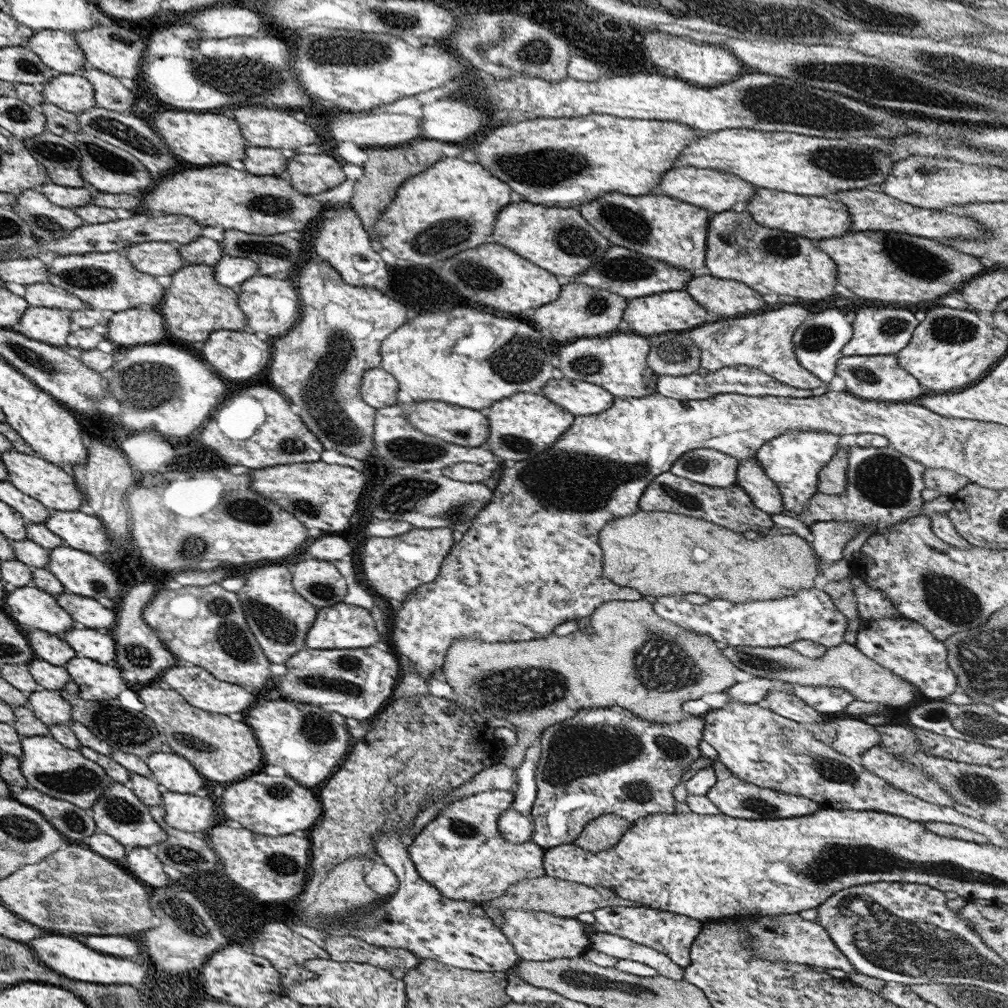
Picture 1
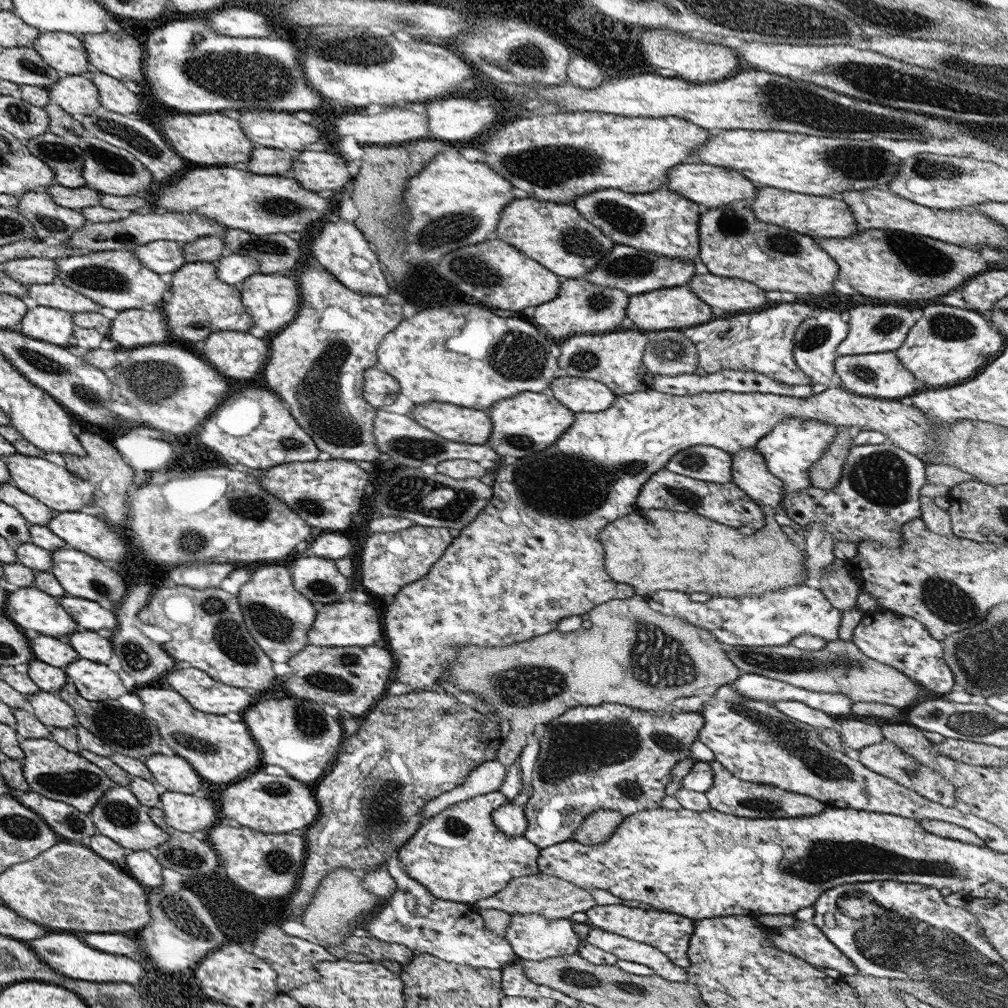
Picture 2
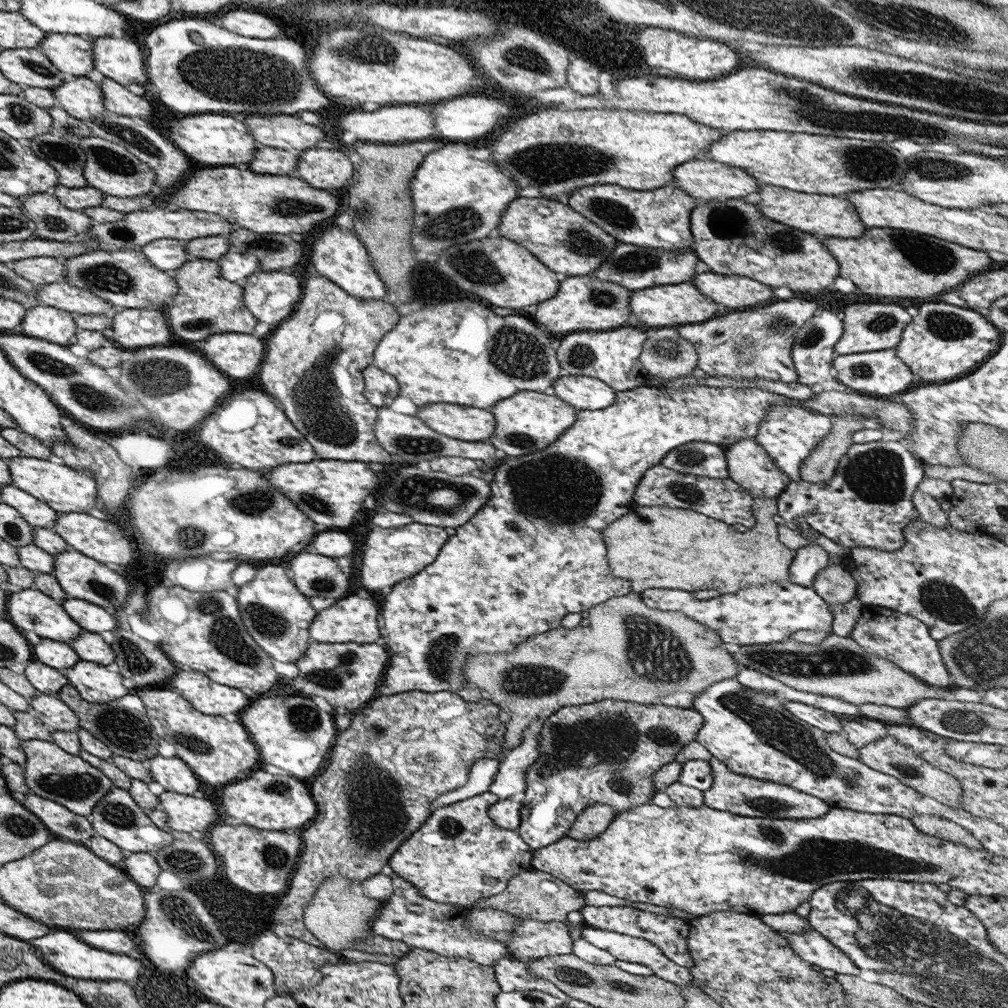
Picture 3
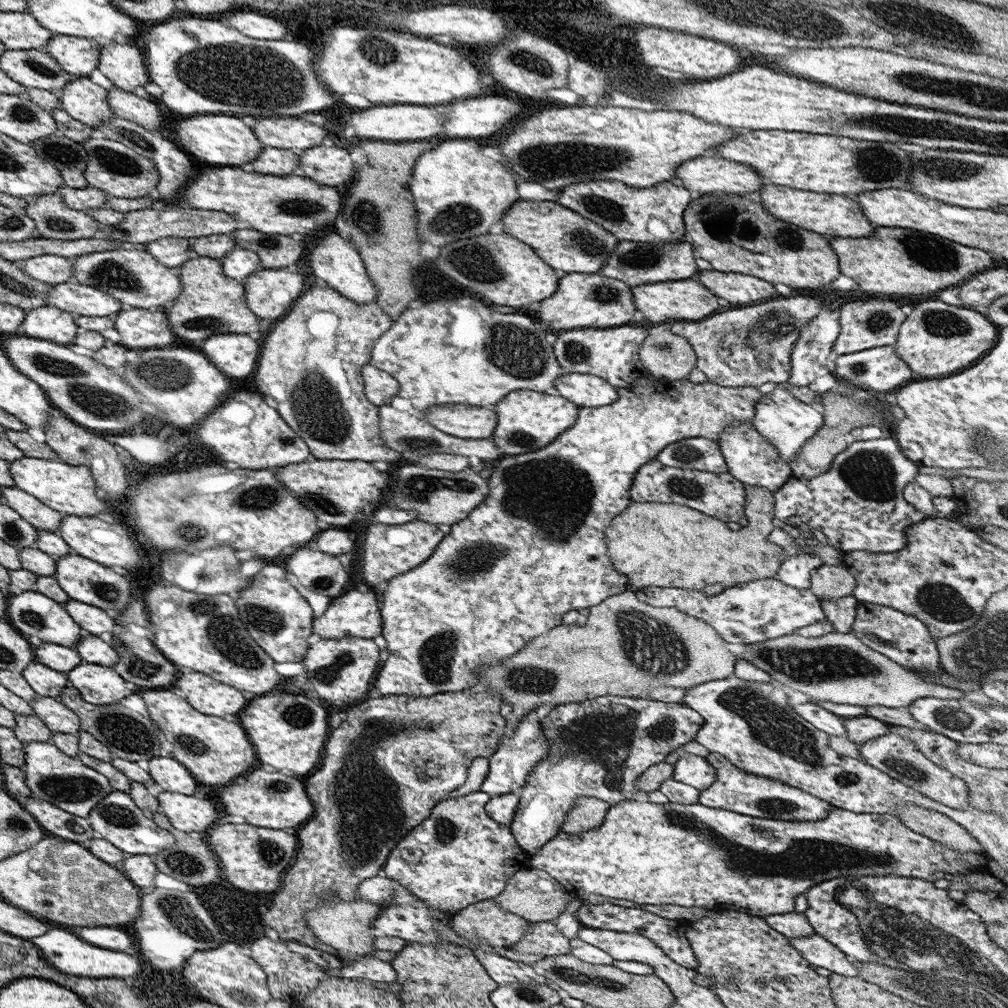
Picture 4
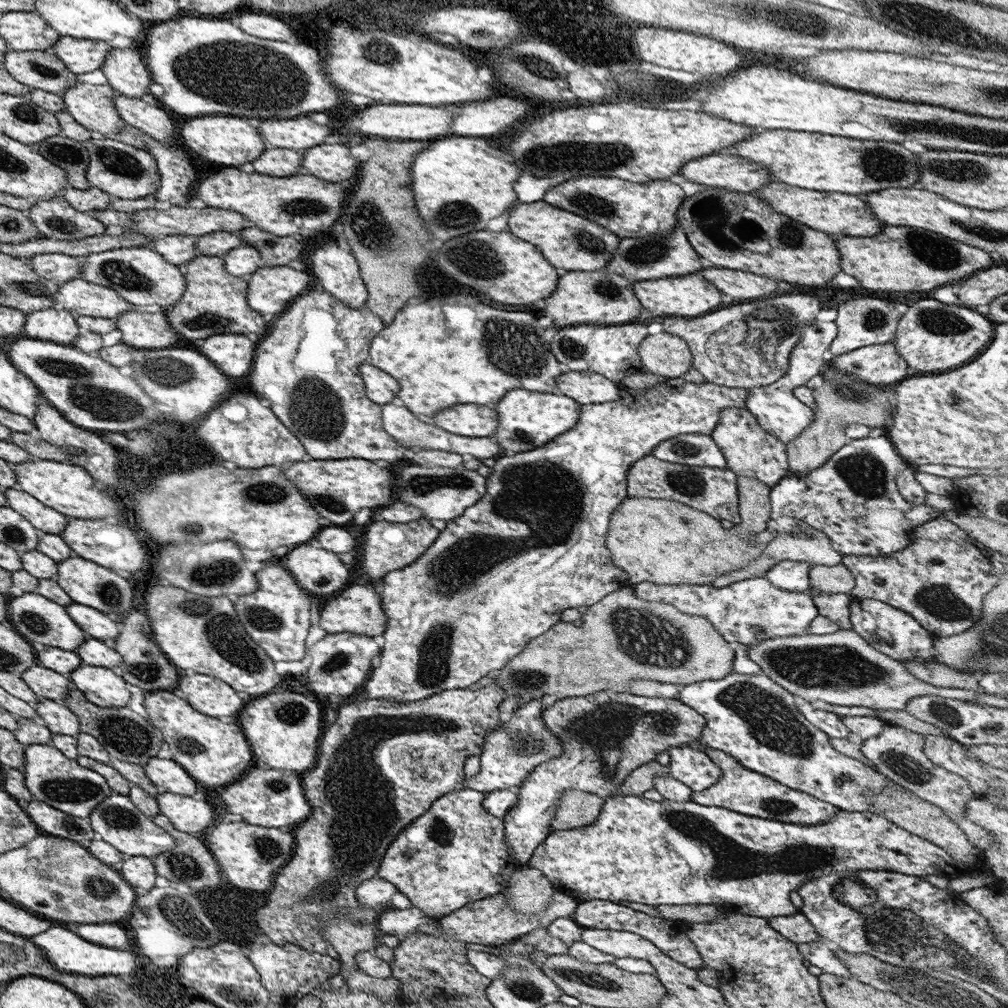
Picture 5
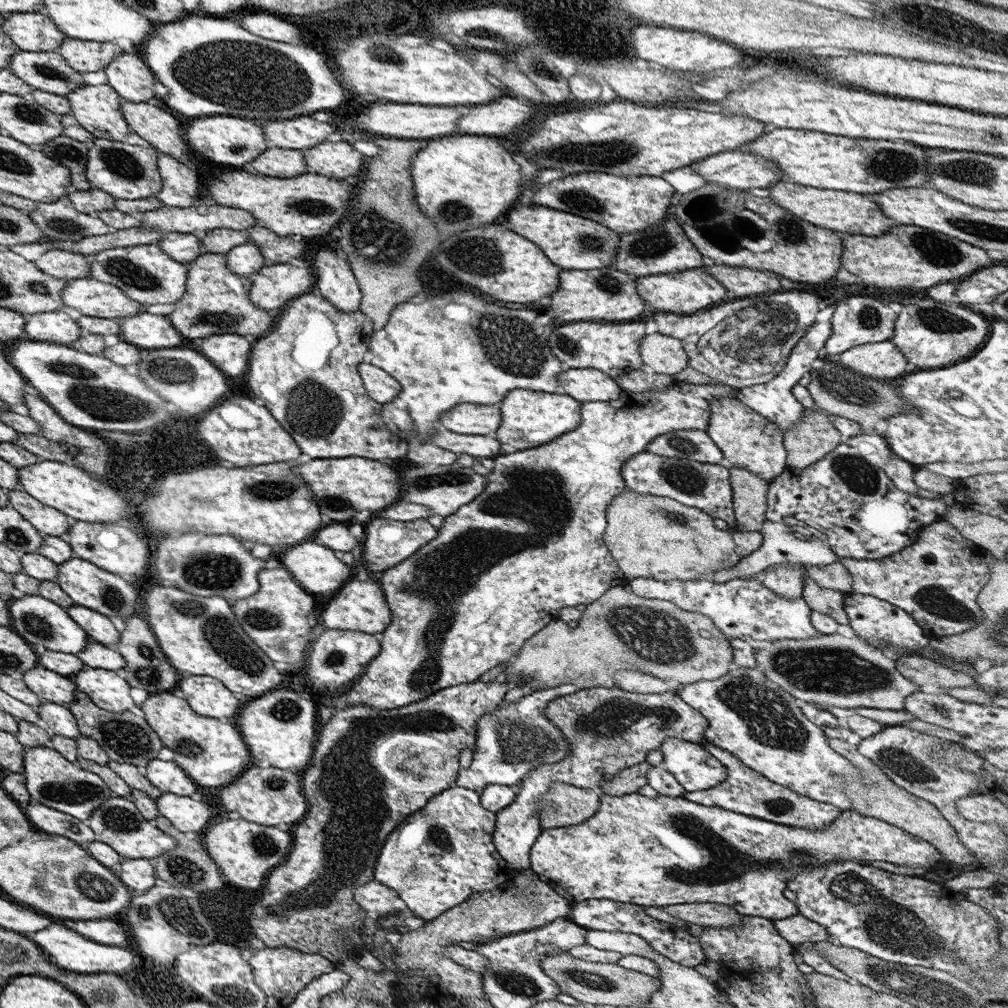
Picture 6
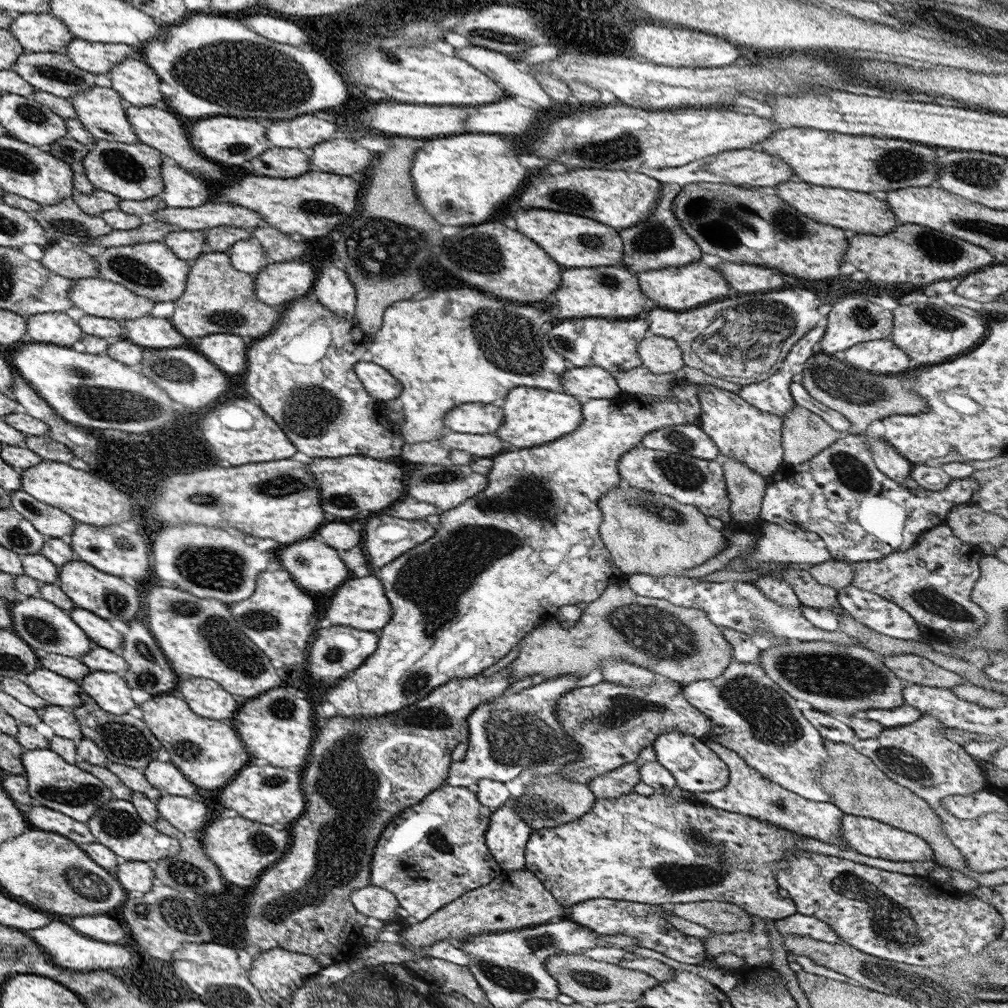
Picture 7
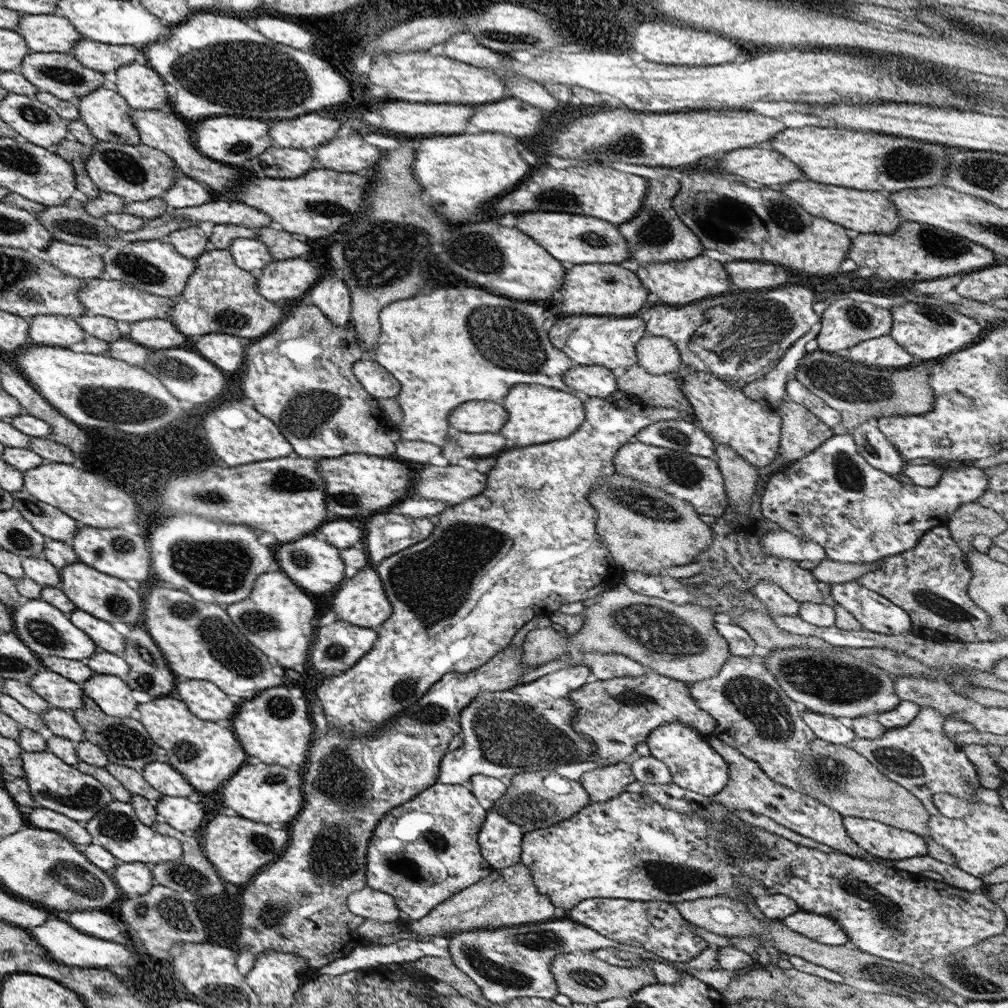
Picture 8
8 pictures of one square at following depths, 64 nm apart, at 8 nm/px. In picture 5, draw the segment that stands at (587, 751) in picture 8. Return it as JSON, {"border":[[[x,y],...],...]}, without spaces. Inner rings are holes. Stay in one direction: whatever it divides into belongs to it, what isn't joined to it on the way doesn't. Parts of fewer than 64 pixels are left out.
{"border":[[[555,695],[523,700],[523,704],[511,712],[507,722],[500,722],[497,730],[487,732],[482,751],[478,754],[478,771],[472,777],[464,776],[462,786],[477,792],[491,792],[497,789],[516,790],[532,768],[559,756],[562,753],[561,743],[547,730],[541,717],[542,712],[555,700]]]}

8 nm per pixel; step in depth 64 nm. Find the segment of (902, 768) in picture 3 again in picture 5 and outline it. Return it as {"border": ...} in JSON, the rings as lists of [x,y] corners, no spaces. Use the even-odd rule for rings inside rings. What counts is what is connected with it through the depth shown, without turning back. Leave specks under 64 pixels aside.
{"border":[[[886,724],[883,732],[879,732],[876,736],[864,740],[860,744],[860,751],[867,760],[872,762],[872,766],[877,772],[885,775],[917,798],[940,808],[943,814],[963,832],[967,840],[975,848],[981,850],[982,855],[985,854],[985,850],[994,842],[994,838],[988,830],[978,827],[964,817],[964,804],[974,797],[973,791],[968,787],[968,782],[957,773],[954,774],[931,763],[922,753],[922,744],[924,744],[924,739],[921,738],[921,735]]]}

